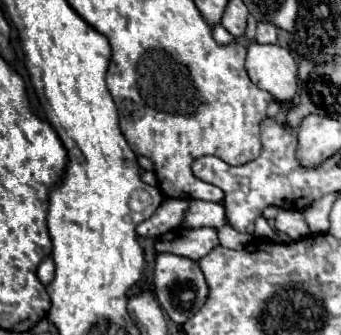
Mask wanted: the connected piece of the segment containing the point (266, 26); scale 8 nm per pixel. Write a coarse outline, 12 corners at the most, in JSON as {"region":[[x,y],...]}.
{"region":[[258,22],[256,40],[260,44],[276,42],[276,26]]}

